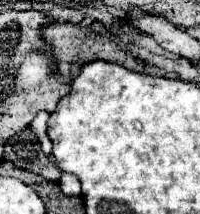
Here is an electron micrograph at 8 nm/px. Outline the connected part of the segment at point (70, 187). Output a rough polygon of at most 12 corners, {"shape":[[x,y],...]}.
{"shape":[[64,173],[58,185],[66,195],[80,195],[80,181]]}

